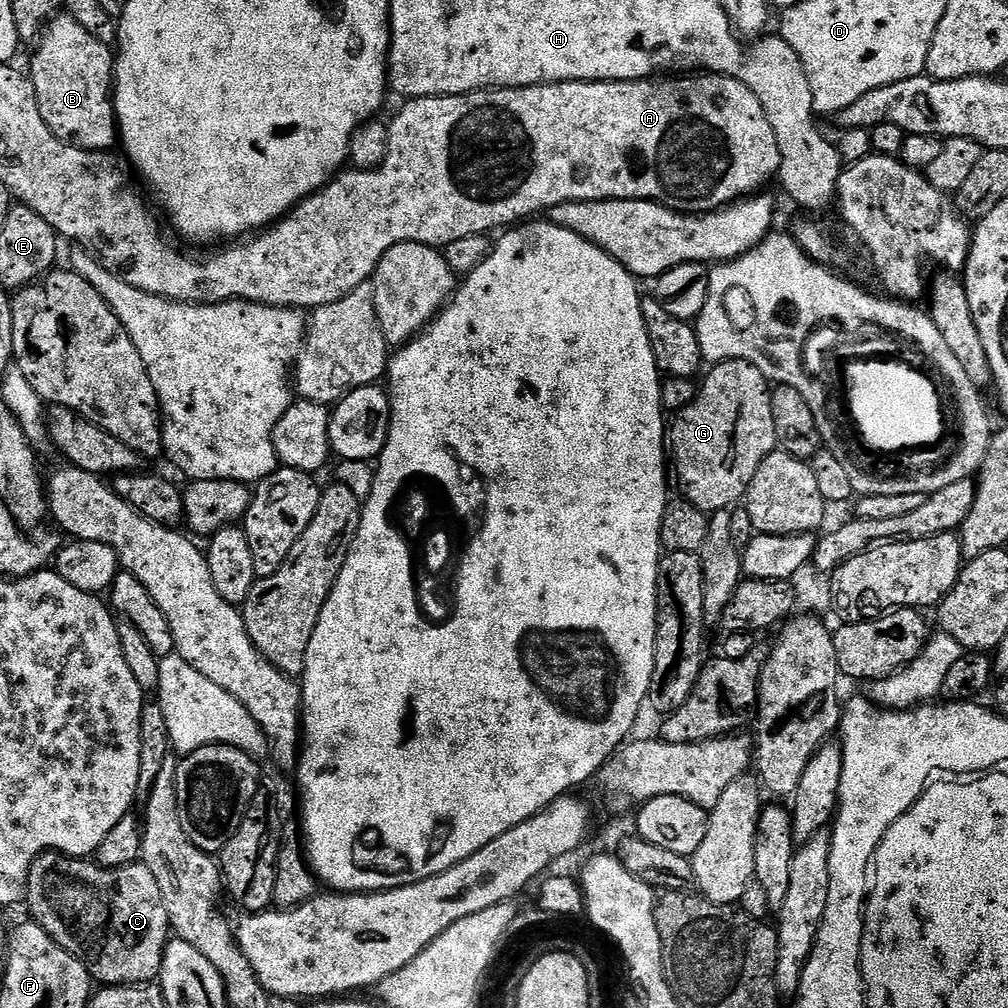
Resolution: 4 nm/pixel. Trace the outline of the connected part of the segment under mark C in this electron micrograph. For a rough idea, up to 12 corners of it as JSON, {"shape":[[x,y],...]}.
{"shape":[[137,862],[30,866],[31,919],[104,986],[151,985],[170,925]]}

